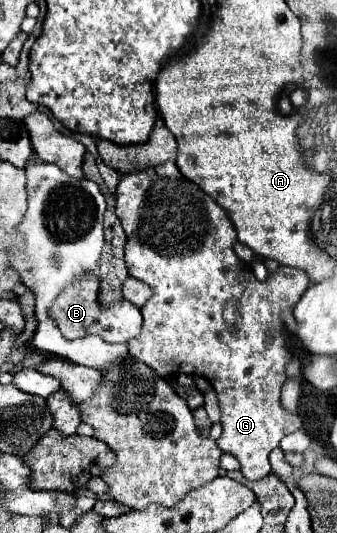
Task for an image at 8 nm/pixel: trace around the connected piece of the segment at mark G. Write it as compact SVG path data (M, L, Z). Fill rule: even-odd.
M164 163L122 175L116 191L116 215L128 237L124 247L128 273L154 289L154 297L142 307L142 331L138 337L128 341L130 355L152 367L164 379L174 379L182 373L208 379L218 393L222 415L220 423L224 431L216 441L218 447L222 453L230 453L240 461L240 471L248 481L266 477L272 471L268 461L270 451L278 447L282 437L302 427L300 415L286 411L280 403L280 389L286 381L284 367L290 357L282 337L284 323L280 313L294 307L300 295L308 289L310 281L306 283L306 273L294 267L278 267L276 273L270 273L268 281L258 281L252 267L240 261L232 249L236 229L228 213L210 195L204 195L196 185L188 183L176 163ZM188 215L196 223L194 227L186 225Z

